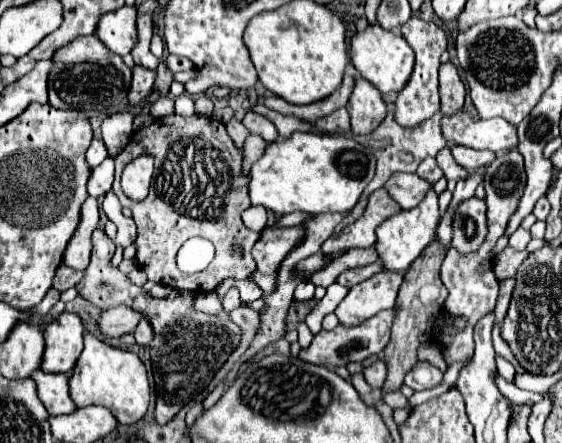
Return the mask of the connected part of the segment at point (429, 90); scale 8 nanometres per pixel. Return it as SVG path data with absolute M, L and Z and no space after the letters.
M412 16L408 22L402 24L402 36L408 44L416 44L416 66L410 76L410 82L404 86L404 90L396 98L396 120L402 126L416 126L418 122L430 118L436 110L440 110L440 96L438 96L438 66L440 56L448 46L446 34L440 26L434 22L424 22L418 16Z

